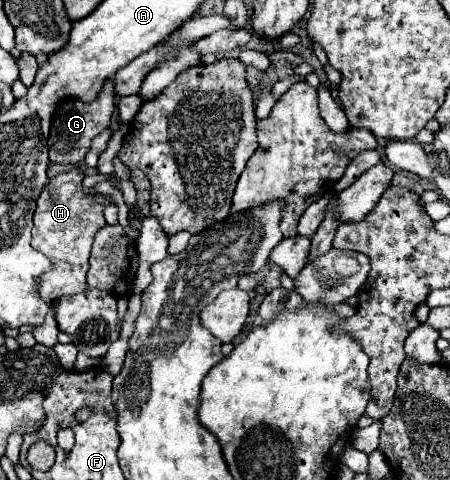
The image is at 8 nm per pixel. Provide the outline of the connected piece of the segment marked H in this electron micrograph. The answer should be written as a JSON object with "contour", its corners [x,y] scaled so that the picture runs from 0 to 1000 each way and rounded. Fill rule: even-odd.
{"contour":[[[176,350],[131,363],[104,383],[104,392],[96,392],[82,417],[69,508],[78,521],[109,533],[118,546],[118,563],[104,567],[87,592],[87,613],[100,629],[122,629],[136,617],[176,613],[189,604],[202,508],[211,483],[233,471],[229,425],[198,413],[198,404],[184,396],[180,375],[184,375],[184,358]]]}

